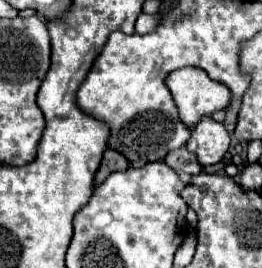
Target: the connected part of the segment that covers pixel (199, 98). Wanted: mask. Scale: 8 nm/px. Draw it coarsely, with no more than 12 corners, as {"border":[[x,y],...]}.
{"border":[[200,68],[166,84],[186,126],[230,106],[230,90]]}

